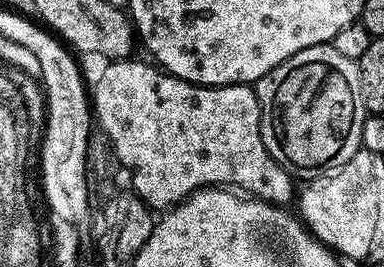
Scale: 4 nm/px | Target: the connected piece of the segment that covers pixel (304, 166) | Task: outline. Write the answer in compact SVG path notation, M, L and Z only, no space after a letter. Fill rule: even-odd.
M333 43L314 45L292 54L260 77L253 89L258 95L258 105L262 111L264 146L291 177L299 181L302 179L302 182L315 180L317 176L344 166L344 162L348 162L348 158L355 156L362 148L362 131L368 113L362 97L358 66L355 61L344 58L344 54L340 54Z

